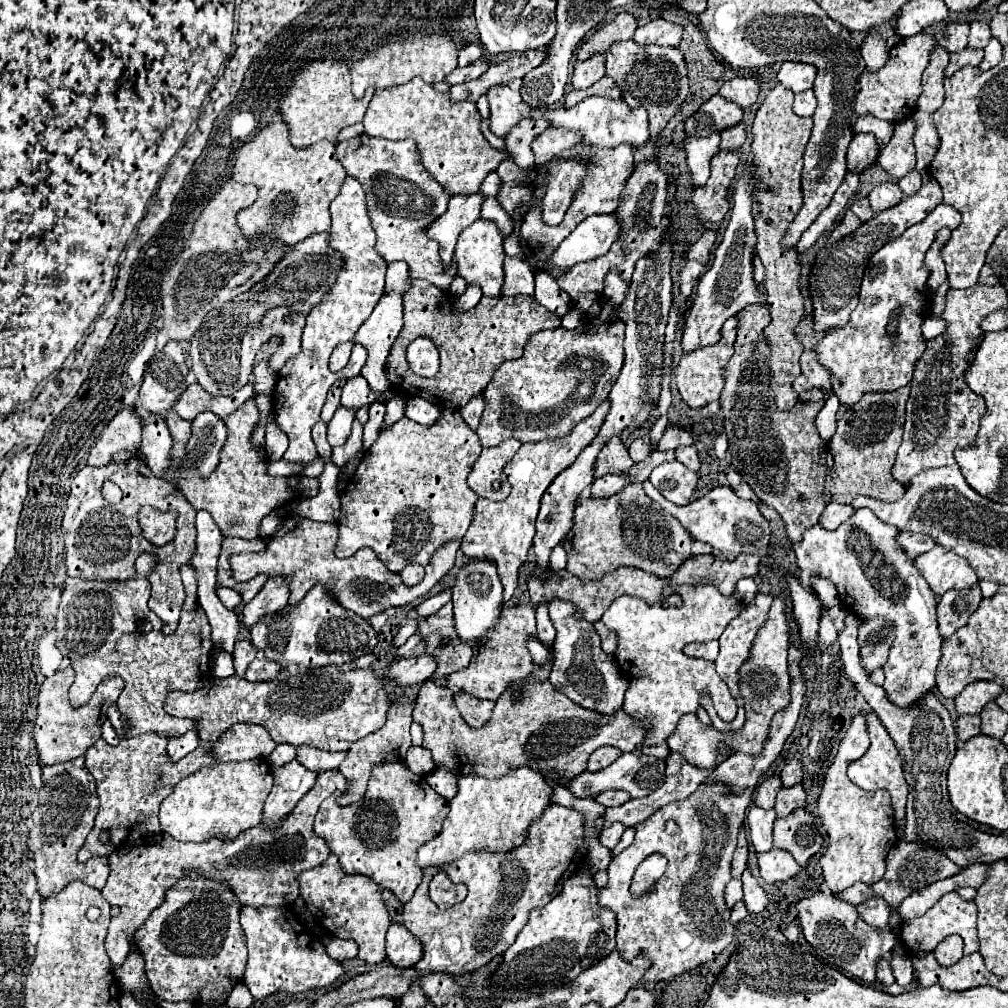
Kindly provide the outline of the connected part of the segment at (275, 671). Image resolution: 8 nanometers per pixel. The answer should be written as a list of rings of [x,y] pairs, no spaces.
[[[258,656],[250,664],[250,668],[246,672],[246,680],[250,680],[250,682],[270,682],[270,680],[276,680],[280,676],[280,670],[282,668],[276,662],[270,662],[264,656]]]

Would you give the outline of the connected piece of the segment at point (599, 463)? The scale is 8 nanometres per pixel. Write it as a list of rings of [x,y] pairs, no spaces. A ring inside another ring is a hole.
[[[614,438],[598,454],[594,474],[596,476],[604,476],[604,474],[622,474],[622,476],[626,476],[632,466],[634,466],[634,462],[628,456],[628,448],[622,444],[620,438]]]

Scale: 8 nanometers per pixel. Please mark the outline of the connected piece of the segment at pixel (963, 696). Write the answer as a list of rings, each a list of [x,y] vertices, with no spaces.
[[[986,680],[972,682],[954,698],[956,712],[958,714],[978,714],[988,702],[996,700],[1000,690],[1002,688],[994,682],[986,682]]]

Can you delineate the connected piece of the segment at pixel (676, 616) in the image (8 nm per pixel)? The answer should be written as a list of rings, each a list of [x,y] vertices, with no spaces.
[[[678,586],[666,590],[676,590],[682,596],[684,602],[680,608],[662,608],[660,604],[648,606],[644,600],[634,596],[620,596],[602,616],[606,628],[618,636],[614,656],[630,678],[630,686],[624,696],[624,712],[644,724],[644,746],[666,742],[674,734],[680,716],[700,708],[704,692],[710,694],[710,700],[722,720],[730,722],[736,716],[736,702],[730,696],[726,682],[716,674],[714,662],[686,656],[684,646],[720,638],[728,620],[742,610],[740,600],[736,596],[722,596],[714,586]]]

